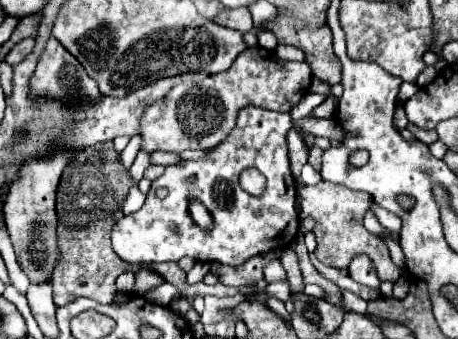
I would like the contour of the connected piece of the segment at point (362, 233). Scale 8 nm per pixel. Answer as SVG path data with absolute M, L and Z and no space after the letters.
M320 181L316 185L304 185L298 189L298 203L300 203L300 217L312 215L316 219L316 251L314 255L324 265L336 267L336 269L348 269L354 257L366 255L374 263L374 269L380 277L380 281L396 281L400 277L400 269L392 263L388 255L386 241L378 235L372 235L364 229L364 213L372 205L372 197L364 191L352 191L344 185L334 185Z

